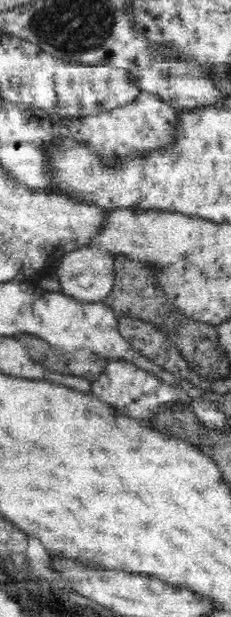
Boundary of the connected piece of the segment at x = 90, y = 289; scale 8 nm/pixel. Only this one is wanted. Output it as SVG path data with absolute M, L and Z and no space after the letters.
M88 245L62 256L54 265L54 272L59 278L61 292L67 296L85 302L103 301L114 285L114 255Z

